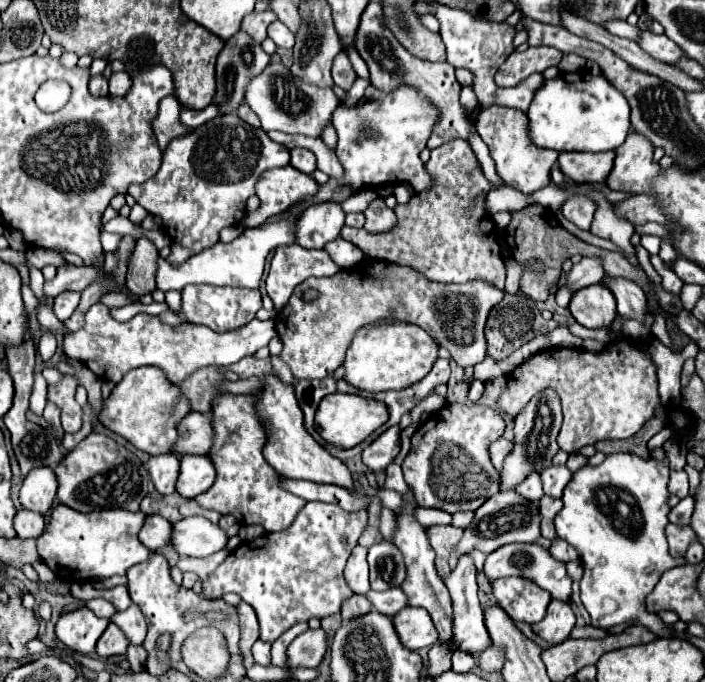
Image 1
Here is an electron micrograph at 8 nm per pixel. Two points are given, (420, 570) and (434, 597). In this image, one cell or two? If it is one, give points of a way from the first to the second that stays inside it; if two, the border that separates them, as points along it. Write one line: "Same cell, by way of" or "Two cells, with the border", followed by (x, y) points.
Same cell, by way of (427, 597)

